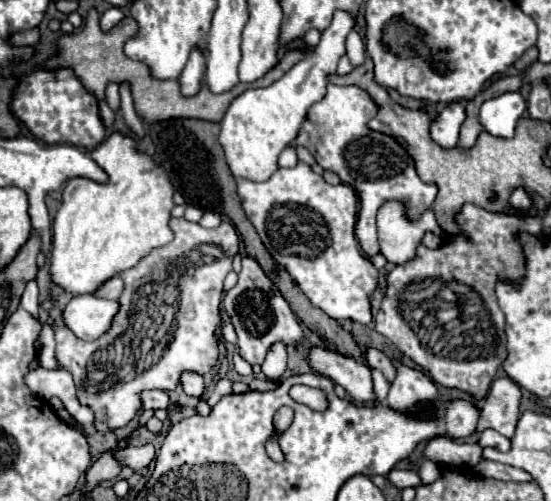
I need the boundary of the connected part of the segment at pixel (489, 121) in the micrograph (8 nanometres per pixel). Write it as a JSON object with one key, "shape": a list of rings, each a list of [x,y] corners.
{"shape":[[[506,92],[492,100],[486,100],[480,108],[478,122],[484,132],[498,138],[512,138],[518,118],[524,114],[526,102],[520,92]]]}

